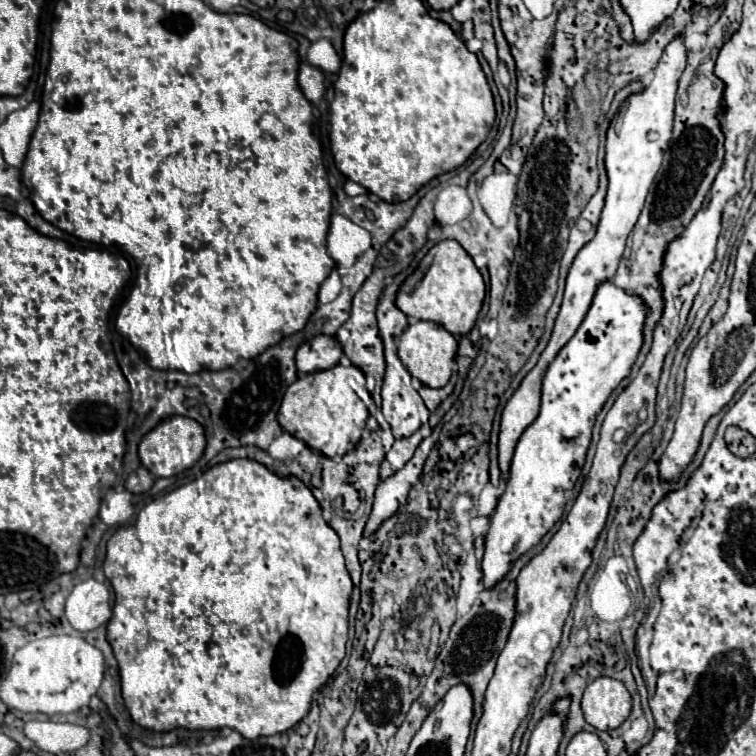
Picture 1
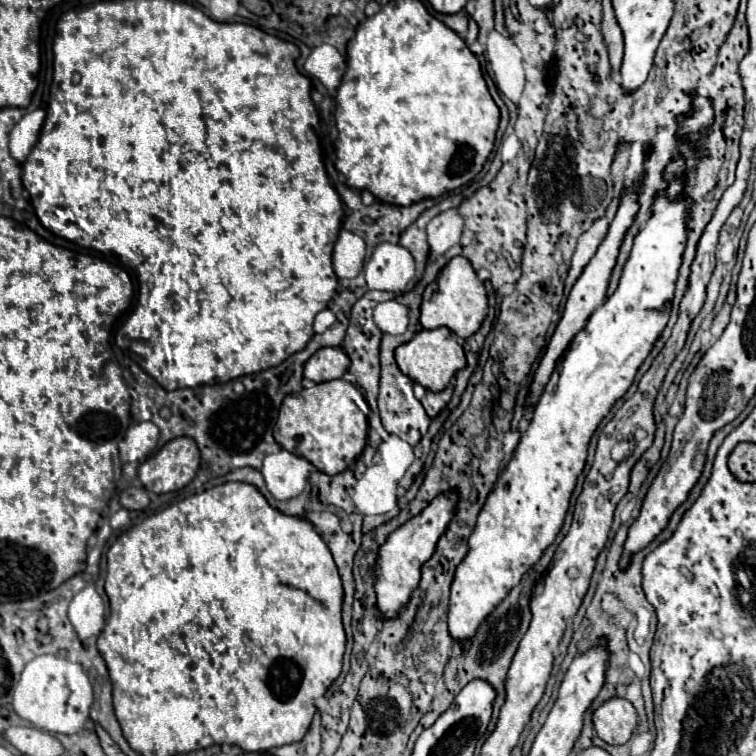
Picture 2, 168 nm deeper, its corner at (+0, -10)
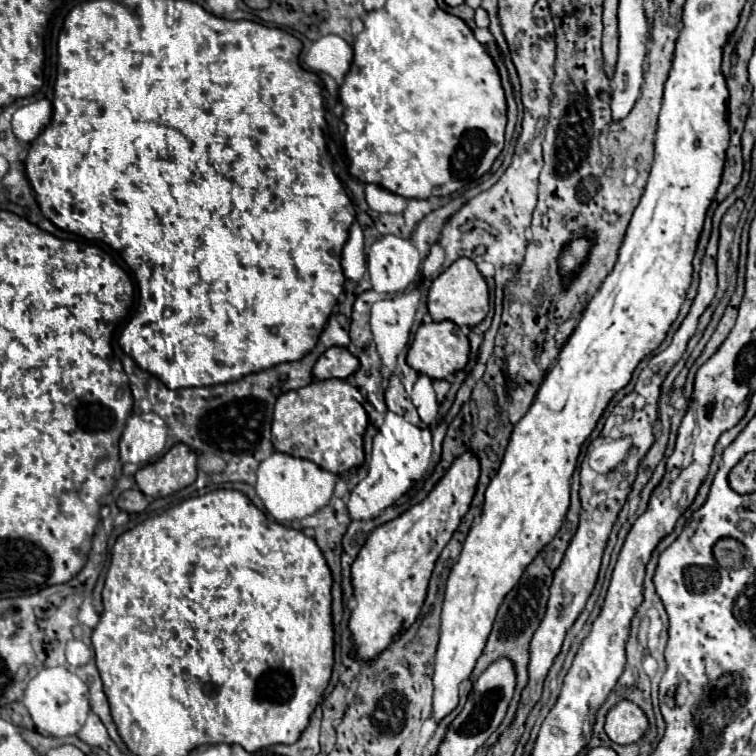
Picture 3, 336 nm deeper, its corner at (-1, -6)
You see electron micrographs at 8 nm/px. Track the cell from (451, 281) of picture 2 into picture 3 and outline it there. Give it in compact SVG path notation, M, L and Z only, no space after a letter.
M461 257L451 267L447 267L431 283L427 307L429 307L429 315L433 317L433 321L449 319L457 325L467 325L467 327L475 327L477 323L481 323L489 311L489 289L487 289L483 275L475 267L475 263L467 257Z

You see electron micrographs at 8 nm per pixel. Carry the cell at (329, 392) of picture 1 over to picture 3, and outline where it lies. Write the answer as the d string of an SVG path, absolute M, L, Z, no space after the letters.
M343 379L315 381L281 395L275 403L271 443L275 451L309 459L321 469L341 475L363 463L363 433L370 423L361 392Z

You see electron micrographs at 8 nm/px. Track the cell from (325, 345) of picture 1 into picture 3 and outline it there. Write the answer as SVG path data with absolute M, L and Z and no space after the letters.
M345 347L327 349L315 363L313 375L317 379L347 379L359 369L359 359L349 353Z

